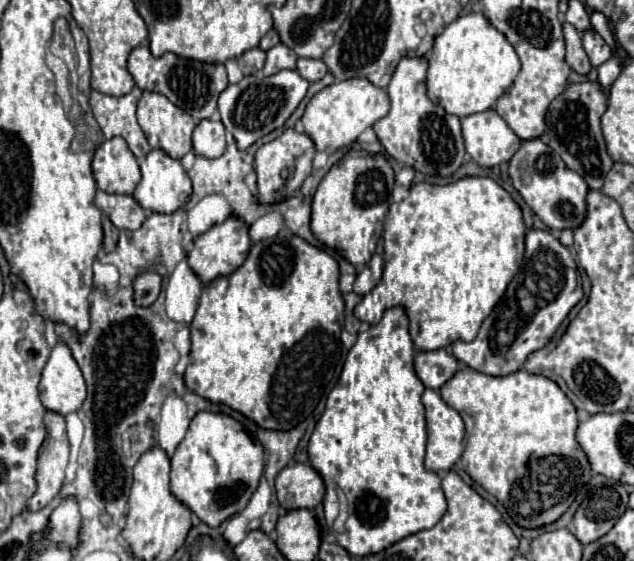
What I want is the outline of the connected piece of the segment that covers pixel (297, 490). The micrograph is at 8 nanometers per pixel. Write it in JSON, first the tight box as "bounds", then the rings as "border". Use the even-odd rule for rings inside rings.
{"bounds":[276,462,324,510],"border":[[[296,462],[294,466],[286,466],[276,476],[276,494],[280,506],[286,510],[296,508],[316,508],[324,498],[324,480],[322,476],[308,464]]]}

